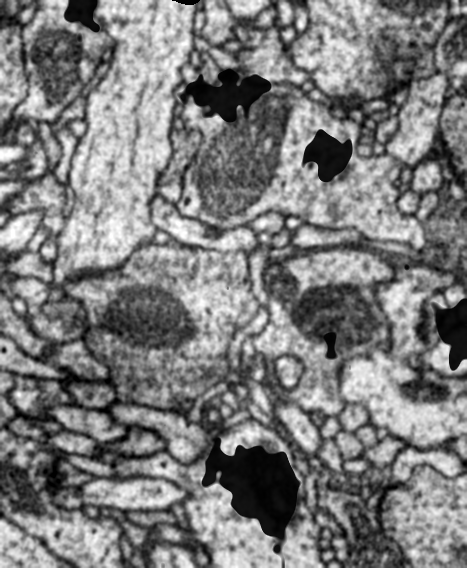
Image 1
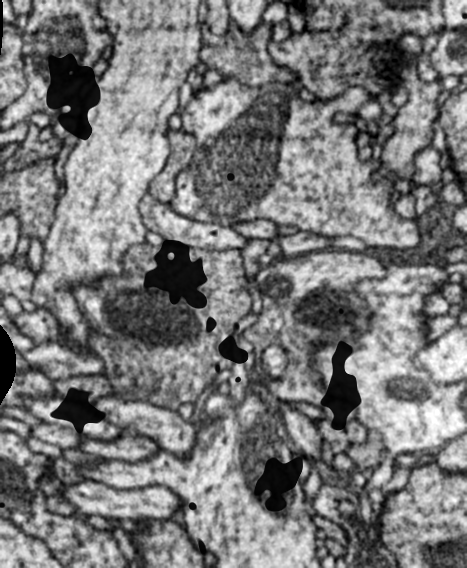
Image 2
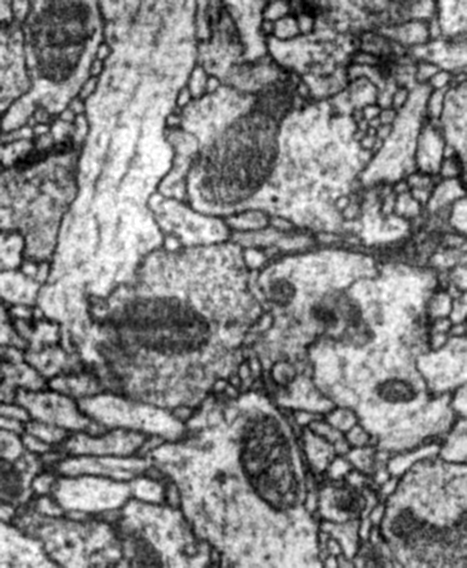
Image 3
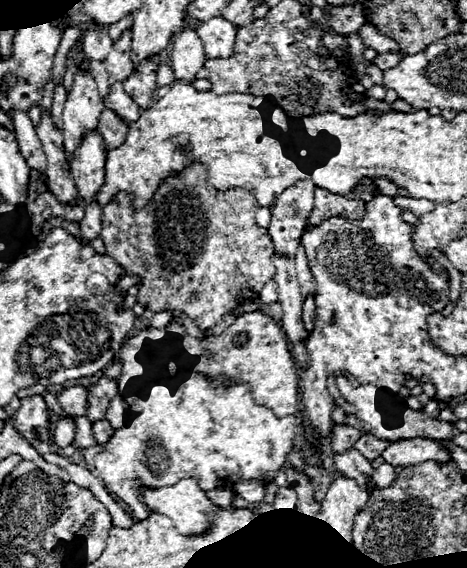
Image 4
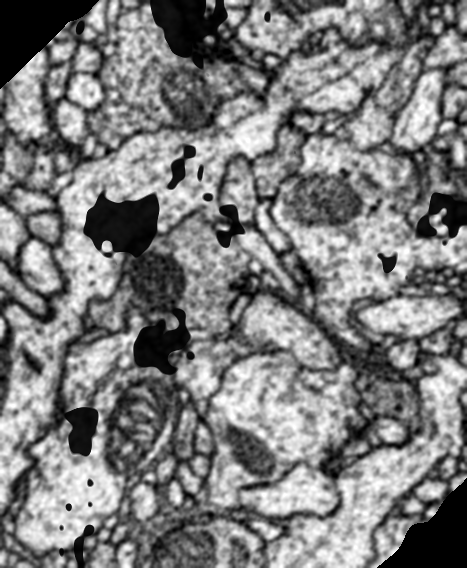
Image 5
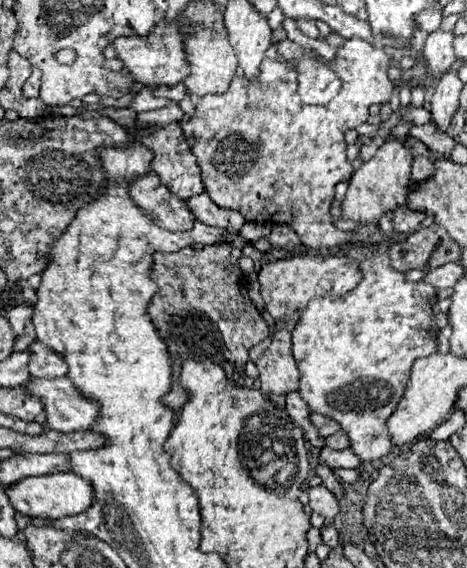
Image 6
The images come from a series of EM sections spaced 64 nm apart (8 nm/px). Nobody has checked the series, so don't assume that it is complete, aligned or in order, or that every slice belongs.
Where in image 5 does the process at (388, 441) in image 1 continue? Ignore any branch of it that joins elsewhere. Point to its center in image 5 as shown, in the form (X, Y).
(191, 483)

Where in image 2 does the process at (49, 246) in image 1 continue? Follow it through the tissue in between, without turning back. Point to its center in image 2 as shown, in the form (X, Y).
(35, 257)

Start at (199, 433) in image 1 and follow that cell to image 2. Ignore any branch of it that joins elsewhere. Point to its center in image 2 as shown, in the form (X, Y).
(170, 431)

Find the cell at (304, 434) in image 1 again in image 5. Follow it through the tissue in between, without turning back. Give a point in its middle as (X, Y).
(166, 470)

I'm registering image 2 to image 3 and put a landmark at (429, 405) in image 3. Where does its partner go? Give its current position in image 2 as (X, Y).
(428, 405)

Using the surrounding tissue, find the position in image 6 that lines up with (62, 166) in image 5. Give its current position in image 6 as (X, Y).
(18, 314)

